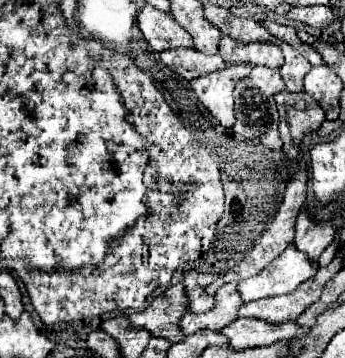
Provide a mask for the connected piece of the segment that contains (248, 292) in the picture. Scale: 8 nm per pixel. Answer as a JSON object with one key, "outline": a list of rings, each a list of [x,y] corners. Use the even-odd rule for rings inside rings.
{"outline":[[[288,245],[282,255],[278,255],[266,269],[258,275],[244,279],[238,283],[238,293],[244,303],[254,299],[284,295],[298,289],[300,283],[312,279],[318,271],[318,263],[304,261],[304,255],[294,247]]]}

